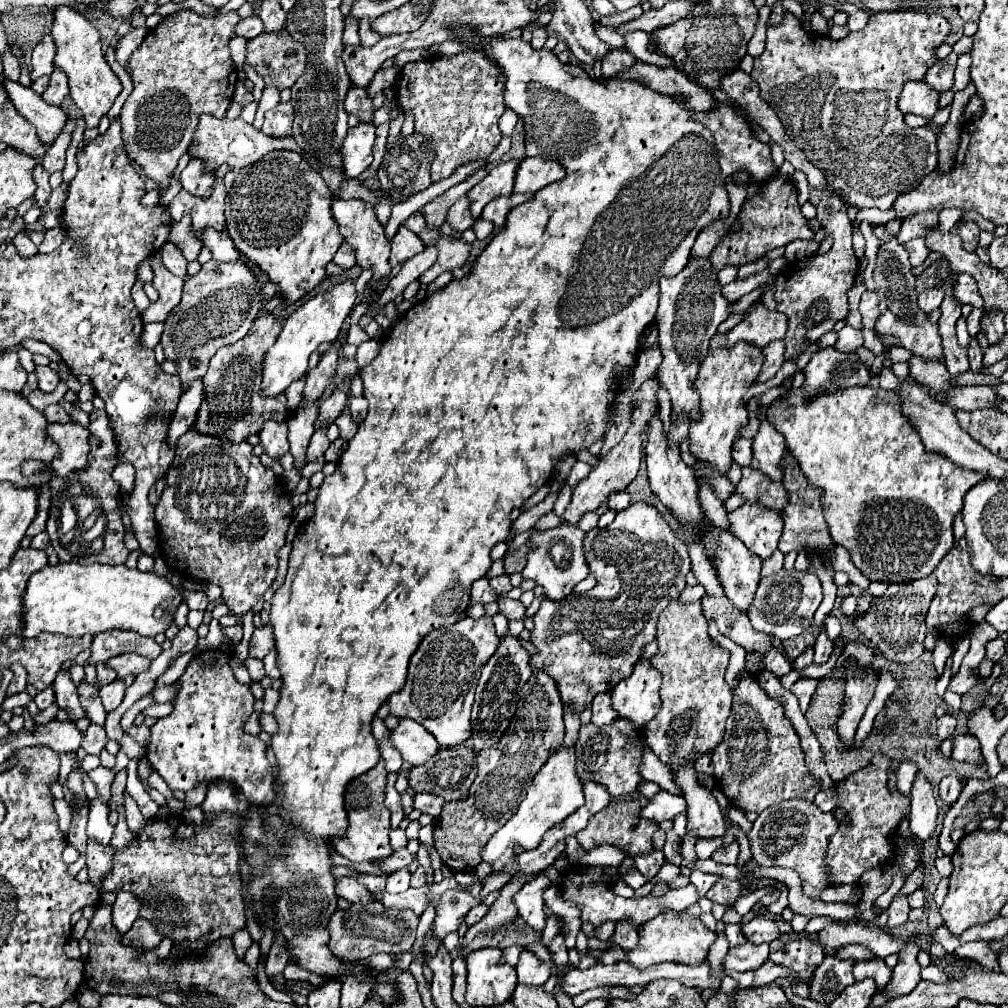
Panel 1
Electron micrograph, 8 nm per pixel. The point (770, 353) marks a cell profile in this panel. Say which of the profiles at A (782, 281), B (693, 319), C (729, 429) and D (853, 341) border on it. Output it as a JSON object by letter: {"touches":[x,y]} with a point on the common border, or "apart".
{"A":{"touches":[784,349]},"B":"apart","C":{"touches":[761,364]},"D":"apart"}

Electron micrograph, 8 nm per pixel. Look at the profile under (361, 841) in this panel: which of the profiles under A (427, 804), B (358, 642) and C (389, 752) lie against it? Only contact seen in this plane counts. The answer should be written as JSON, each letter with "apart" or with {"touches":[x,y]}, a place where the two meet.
{"A":"apart","B":{"touches":[344,802]},"C":{"touches":[384,765]}}

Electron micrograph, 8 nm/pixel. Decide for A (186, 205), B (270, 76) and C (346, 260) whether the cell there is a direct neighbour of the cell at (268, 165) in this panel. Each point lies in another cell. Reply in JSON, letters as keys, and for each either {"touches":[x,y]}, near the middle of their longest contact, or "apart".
{"A":{"touches":[225,210]},"B":"apart","C":{"touches":[337,250]}}

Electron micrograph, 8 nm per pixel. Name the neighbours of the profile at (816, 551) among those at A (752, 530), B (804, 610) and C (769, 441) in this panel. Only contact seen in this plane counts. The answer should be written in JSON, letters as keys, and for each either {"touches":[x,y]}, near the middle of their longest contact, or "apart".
{"A":{"touches":[782,530]},"B":{"touches":[822,593]},"C":{"touches":[780,467]}}

